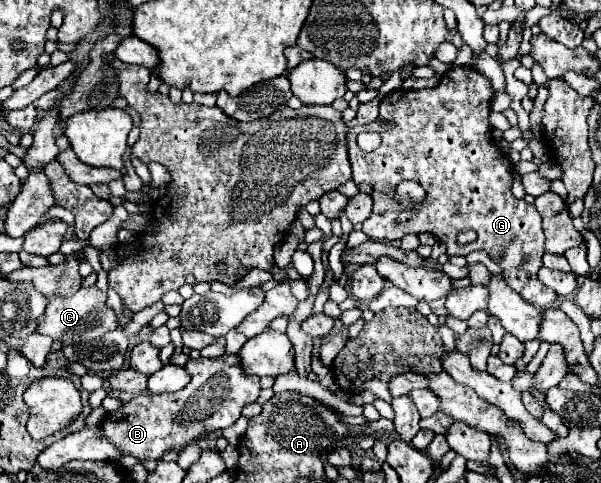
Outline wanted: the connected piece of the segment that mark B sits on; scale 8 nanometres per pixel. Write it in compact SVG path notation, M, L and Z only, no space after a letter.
M221 355L217 359L201 357L197 361L189 359L185 371L191 381L181 391L167 395L139 393L125 401L117 411L107 413L101 421L101 433L121 455L131 455L139 463L149 459L159 461L165 451L179 451L207 433L231 427L241 417L241 409L247 403L253 403L261 391L259 377L245 377L241 367L237 367L237 355Z

